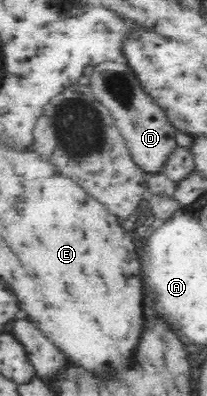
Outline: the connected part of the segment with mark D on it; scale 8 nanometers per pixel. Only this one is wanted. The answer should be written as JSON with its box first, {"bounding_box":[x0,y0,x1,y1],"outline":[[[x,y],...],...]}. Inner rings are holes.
{"bounding_box":[87,61,180,175],"outline":[[[122,61],[92,69],[87,79],[94,98],[110,109],[114,123],[118,129],[122,129],[122,137],[126,137],[126,145],[130,145],[134,161],[138,161],[138,165],[142,165],[142,169],[150,171],[152,175],[161,174],[162,165],[167,161],[166,153],[174,149],[178,144],[174,139],[180,137],[174,135],[174,127],[168,123],[162,109],[154,105],[154,101],[150,101],[150,97],[144,93],[135,73]]]}

